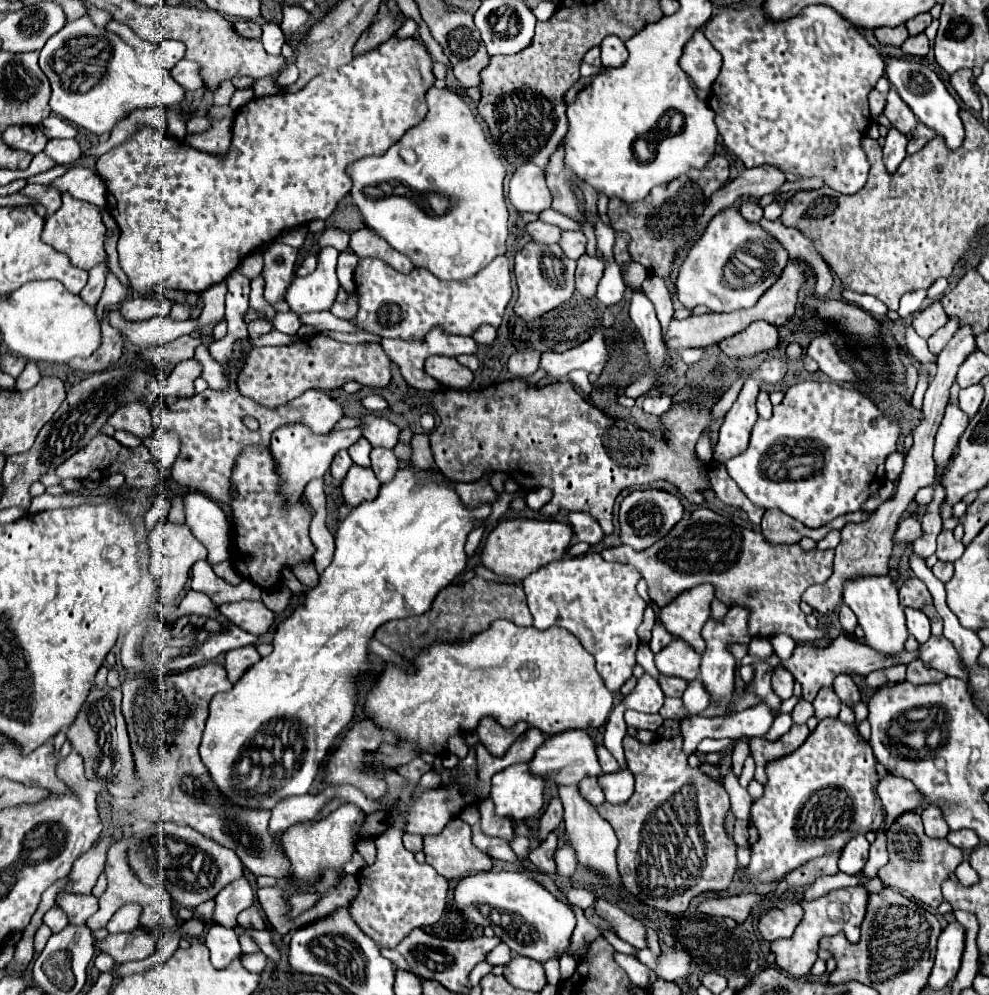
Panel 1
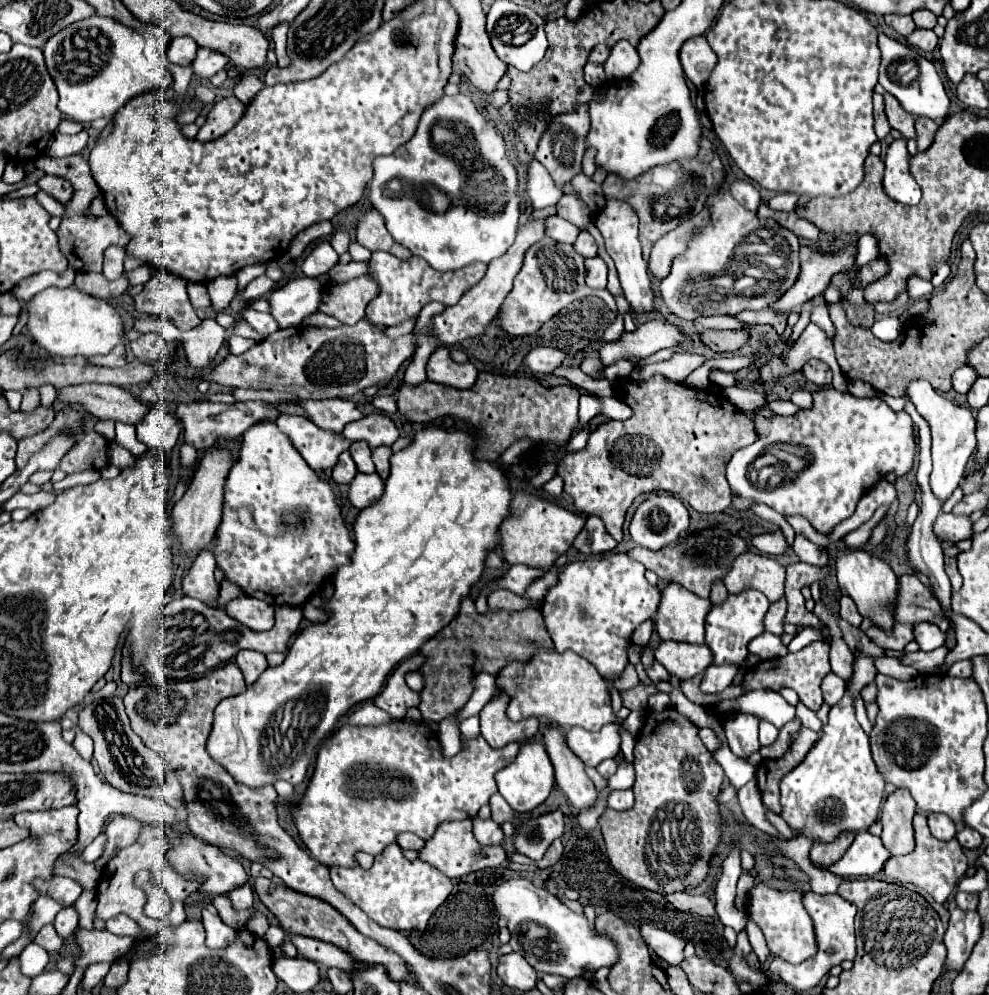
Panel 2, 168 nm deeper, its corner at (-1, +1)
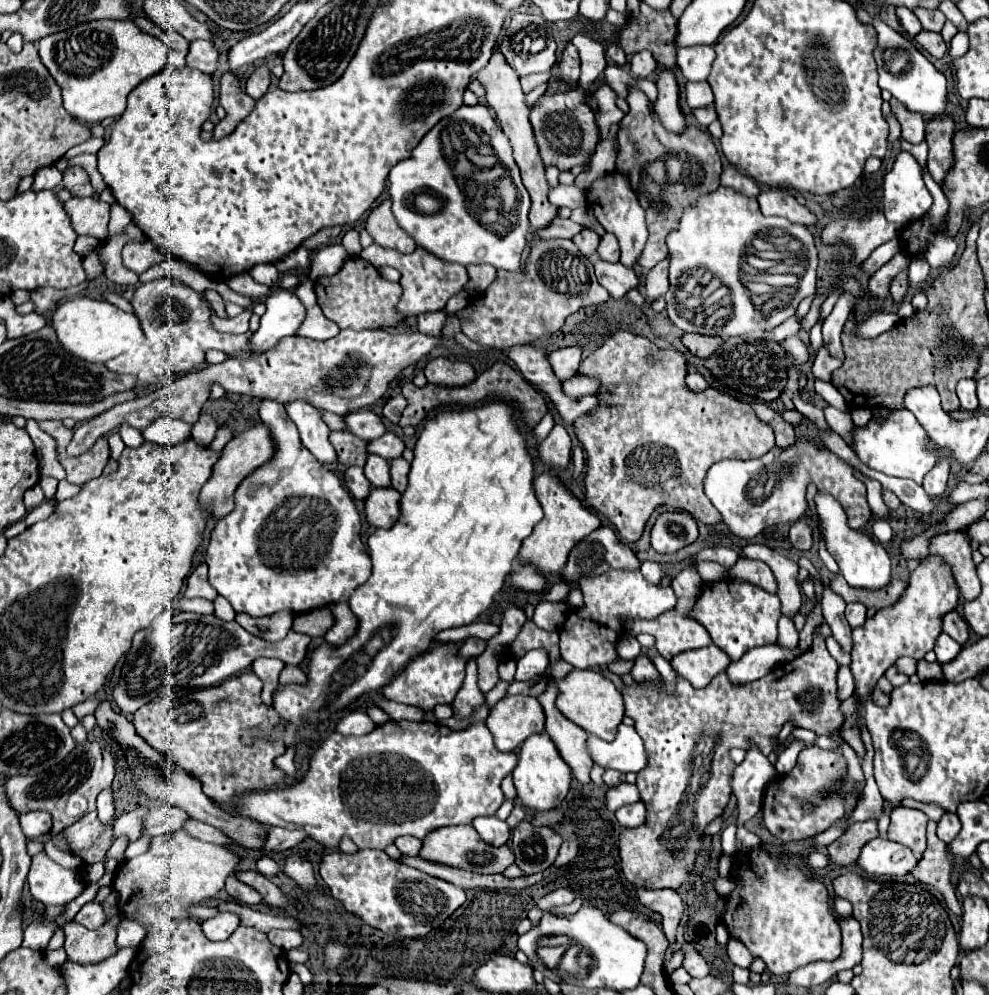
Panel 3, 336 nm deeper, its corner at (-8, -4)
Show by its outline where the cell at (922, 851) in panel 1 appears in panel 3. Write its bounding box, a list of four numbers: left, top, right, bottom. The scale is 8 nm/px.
[912,821,962,917]

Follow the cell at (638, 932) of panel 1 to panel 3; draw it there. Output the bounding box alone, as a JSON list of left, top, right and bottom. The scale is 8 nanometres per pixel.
[684,945,712,979]

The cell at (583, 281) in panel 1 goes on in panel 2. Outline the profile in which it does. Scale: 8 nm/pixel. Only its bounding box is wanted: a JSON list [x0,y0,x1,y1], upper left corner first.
[585,256,607,288]

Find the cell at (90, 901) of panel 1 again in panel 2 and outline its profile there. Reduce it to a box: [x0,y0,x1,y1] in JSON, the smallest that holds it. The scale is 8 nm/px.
[35,876,81,906]

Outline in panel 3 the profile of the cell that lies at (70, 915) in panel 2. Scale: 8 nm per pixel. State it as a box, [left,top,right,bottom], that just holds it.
[74,901,106,929]

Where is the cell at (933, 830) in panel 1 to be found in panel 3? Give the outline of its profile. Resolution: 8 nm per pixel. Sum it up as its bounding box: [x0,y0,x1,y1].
[938,813,962,843]

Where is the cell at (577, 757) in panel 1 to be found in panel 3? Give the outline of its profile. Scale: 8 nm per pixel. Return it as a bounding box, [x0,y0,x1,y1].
[588,725,648,773]

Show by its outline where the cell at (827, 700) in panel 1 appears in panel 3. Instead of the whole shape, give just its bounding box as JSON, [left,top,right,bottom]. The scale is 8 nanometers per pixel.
[838,667,854,699]

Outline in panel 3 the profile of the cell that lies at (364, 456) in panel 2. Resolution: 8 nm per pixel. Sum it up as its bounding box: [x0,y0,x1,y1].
[364,455,390,487]

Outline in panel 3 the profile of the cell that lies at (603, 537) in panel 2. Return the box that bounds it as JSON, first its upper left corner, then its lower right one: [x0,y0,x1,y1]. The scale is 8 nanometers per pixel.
[560,525,640,585]

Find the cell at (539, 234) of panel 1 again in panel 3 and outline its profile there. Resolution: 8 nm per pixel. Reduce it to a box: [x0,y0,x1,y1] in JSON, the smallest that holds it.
[572,229,600,257]

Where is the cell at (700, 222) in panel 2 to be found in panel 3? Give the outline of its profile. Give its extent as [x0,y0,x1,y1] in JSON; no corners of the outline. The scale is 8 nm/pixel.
[646,259,668,301]

